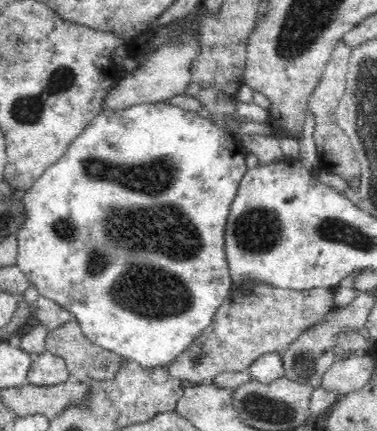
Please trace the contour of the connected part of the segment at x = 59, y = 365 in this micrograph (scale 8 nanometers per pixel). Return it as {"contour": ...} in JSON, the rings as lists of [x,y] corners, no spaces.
{"contour":[[[52,352],[33,356],[26,381],[39,386],[51,386],[69,381],[69,371],[65,360]]]}

